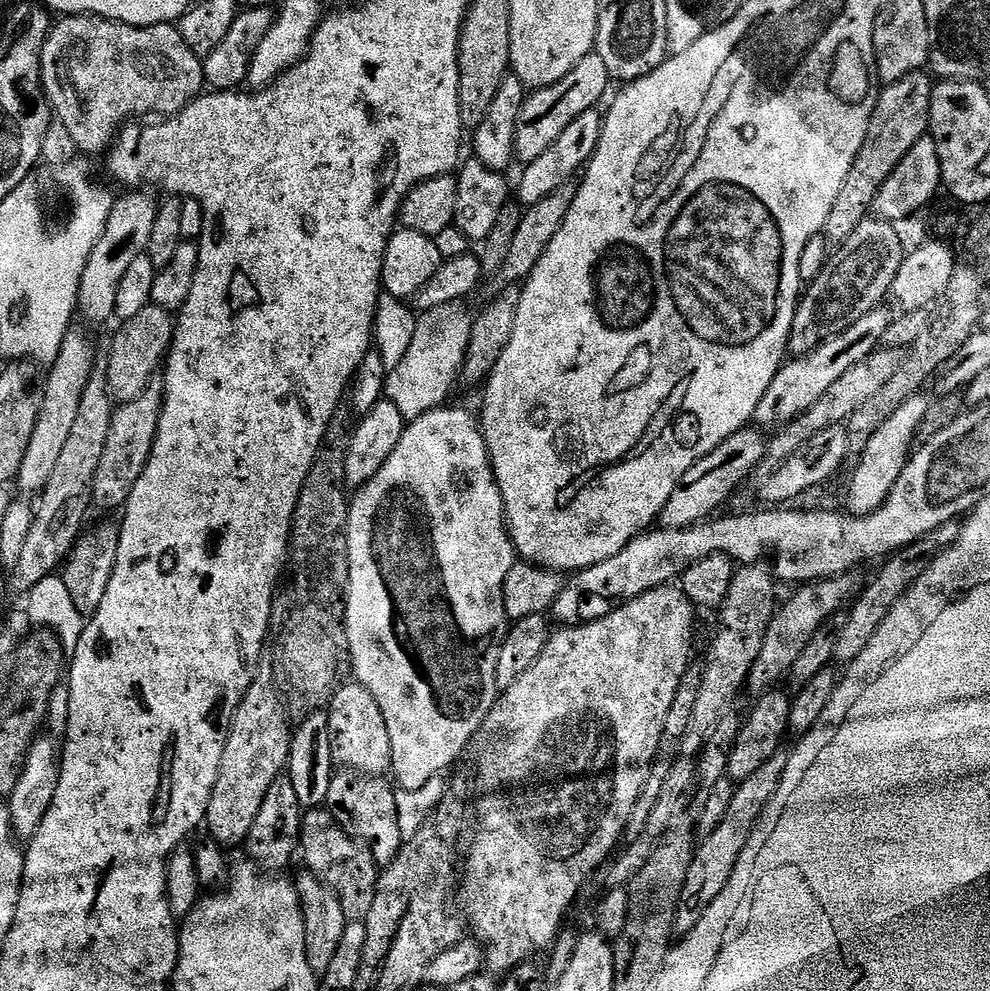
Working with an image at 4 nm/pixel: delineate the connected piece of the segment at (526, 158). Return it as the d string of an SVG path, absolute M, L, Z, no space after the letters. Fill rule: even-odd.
M593 54L582 58L570 74L566 74L558 82L548 88L537 88L524 101L520 115L516 122L515 159L521 165L527 166L534 162L554 142L558 142L560 135L586 110L597 107L604 96L604 91L610 85L610 77L606 62L600 55Z

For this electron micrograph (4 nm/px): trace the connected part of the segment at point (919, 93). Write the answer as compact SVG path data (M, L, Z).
M921 70L906 74L906 78L898 78L898 82L887 85L877 95L876 109L868 127L866 142L834 202L834 210L830 210L826 226L822 229L822 235L833 249L841 248L850 234L854 234L854 230L858 230L858 226L869 219L874 198L886 178L890 178L902 158L906 158L906 154L921 143L920 139L924 134L926 136L929 131L928 115L933 85L933 77Z

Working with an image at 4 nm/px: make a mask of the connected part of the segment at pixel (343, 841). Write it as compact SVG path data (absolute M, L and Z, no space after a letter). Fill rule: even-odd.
M326 810L303 813L300 821L299 851L304 852L307 871L324 883L340 899L345 917L364 918L376 900L378 865L371 852L354 839Z

